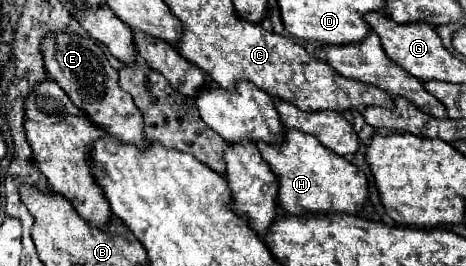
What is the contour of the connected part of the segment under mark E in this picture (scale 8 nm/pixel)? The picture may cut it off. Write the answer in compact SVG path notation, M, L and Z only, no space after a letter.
M56 33L42 41L42 55L48 75L98 127L102 127L106 133L120 139L122 143L132 143L140 149L146 145L140 109L134 105L132 97L120 89L118 71L110 67L104 51L96 45L94 39L84 39L74 33Z

